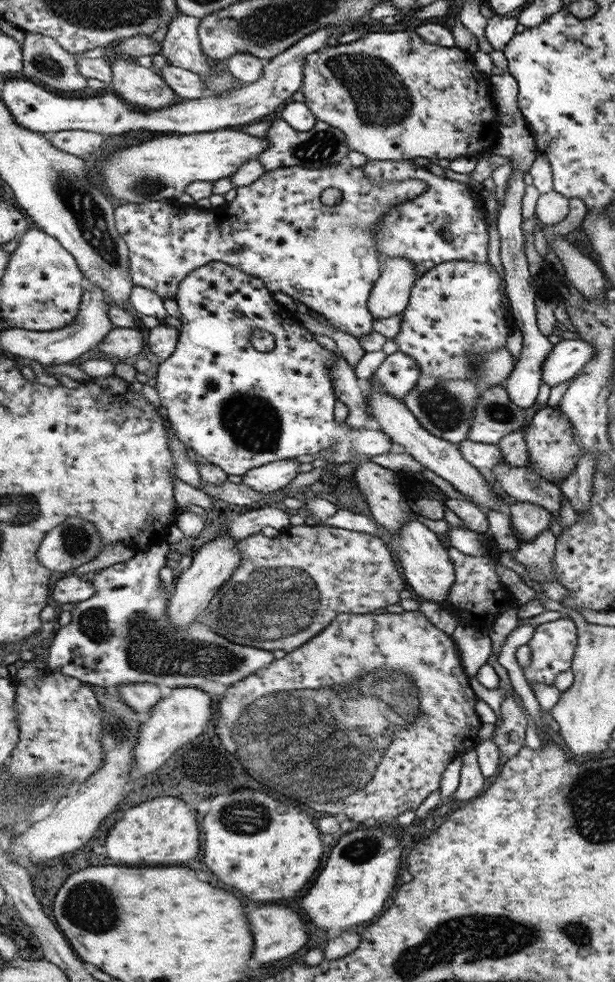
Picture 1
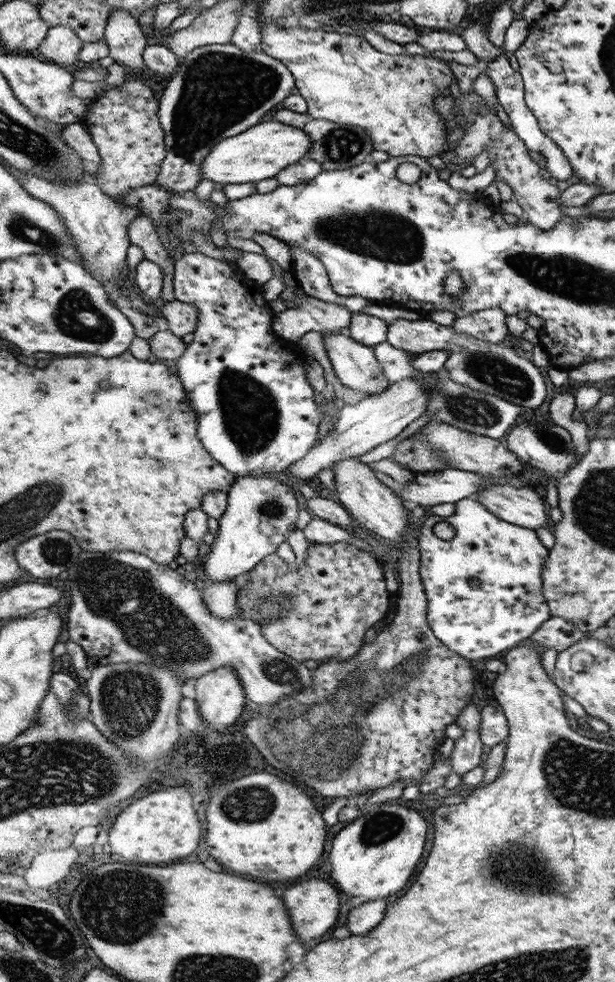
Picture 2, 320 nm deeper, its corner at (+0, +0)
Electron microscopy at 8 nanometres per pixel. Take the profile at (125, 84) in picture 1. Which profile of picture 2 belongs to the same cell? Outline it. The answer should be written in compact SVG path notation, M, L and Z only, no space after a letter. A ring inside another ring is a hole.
M120 9L108 20L106 44L110 56L118 64L126 66L128 75L140 76L144 50L149 44L148 30L138 24L138 19Z

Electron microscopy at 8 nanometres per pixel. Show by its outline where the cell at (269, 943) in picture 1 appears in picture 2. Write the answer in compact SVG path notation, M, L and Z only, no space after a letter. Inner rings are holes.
M328 876L324 878L310 878L306 882L300 882L298 886L292 886L290 890L286 890L282 894L284 904L288 904L288 912L292 916L292 924L300 936L300 942L308 942L314 938L320 938L322 934L326 934L336 918L338 918L338 910L340 910L340 895L338 889Z

